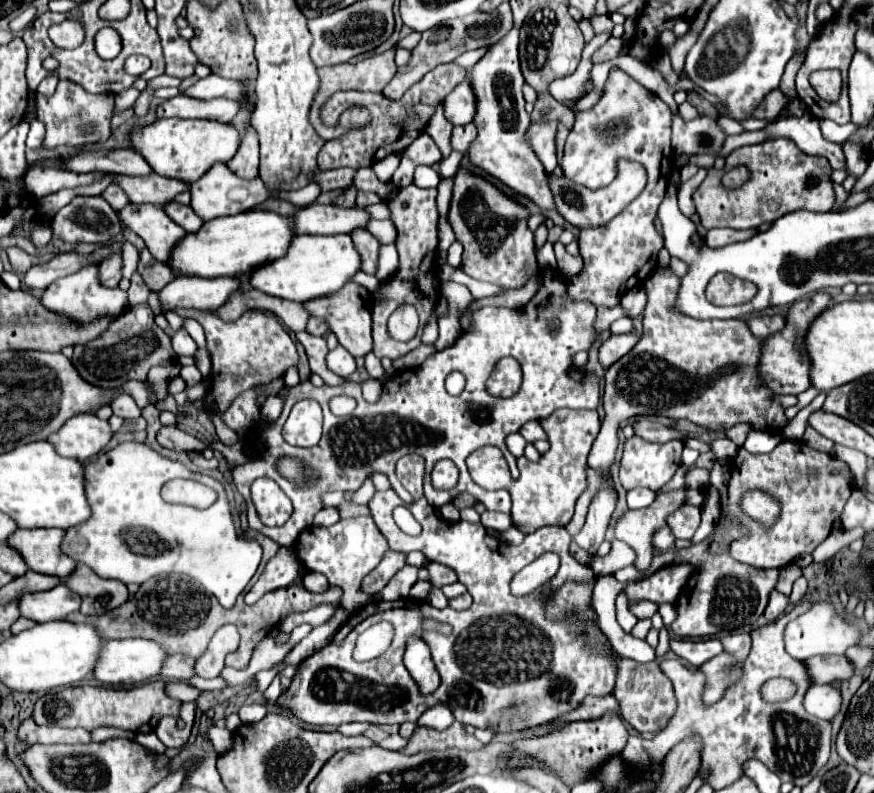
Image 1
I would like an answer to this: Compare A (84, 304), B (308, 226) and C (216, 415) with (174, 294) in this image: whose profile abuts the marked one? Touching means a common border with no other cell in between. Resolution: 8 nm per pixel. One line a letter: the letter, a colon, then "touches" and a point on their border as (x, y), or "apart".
A: apart
B: apart
C: touches (194, 307)

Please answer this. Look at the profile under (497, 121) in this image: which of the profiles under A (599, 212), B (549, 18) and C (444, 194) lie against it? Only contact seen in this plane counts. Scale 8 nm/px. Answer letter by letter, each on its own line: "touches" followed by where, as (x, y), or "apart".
A: touches (552, 191)
B: touches (518, 57)
C: apart

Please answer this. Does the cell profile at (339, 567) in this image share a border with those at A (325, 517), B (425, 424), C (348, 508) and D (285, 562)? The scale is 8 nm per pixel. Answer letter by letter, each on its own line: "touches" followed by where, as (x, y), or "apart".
A: touches (328, 526)
B: touches (300, 534)
C: touches (355, 516)
D: touches (298, 560)

